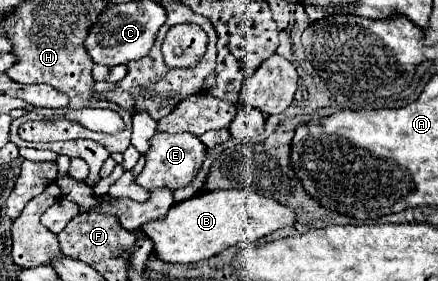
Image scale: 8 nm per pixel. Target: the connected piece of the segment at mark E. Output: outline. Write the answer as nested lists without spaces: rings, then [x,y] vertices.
[[[156,131],[150,141],[150,149],[146,153],[146,165],[144,165],[142,173],[136,177],[136,181],[148,191],[154,187],[170,187],[170,189],[184,187],[196,177],[196,173],[204,161],[204,153],[206,153],[206,147],[202,145],[200,137],[196,137],[194,133]]]

